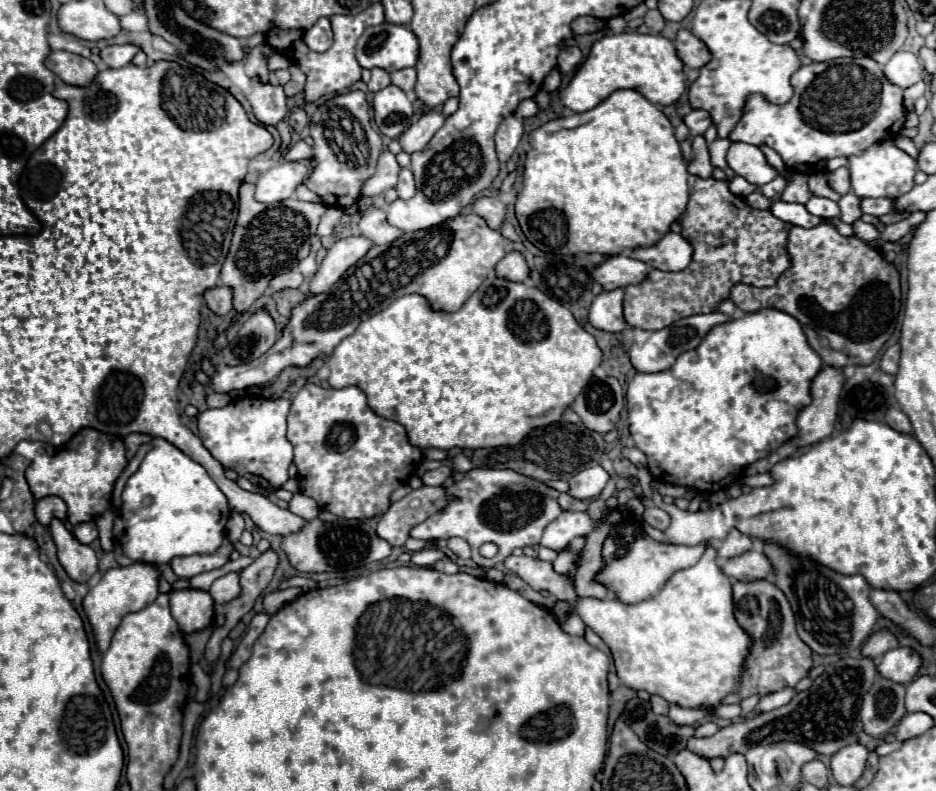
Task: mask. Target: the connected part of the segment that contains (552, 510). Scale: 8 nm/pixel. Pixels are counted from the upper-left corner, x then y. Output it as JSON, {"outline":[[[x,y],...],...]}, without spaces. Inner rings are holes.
{"outline":[[[473,468],[447,492],[453,496],[447,508],[429,516],[425,522],[413,526],[409,536],[445,540],[459,536],[469,542],[473,550],[471,560],[481,568],[493,568],[495,564],[503,562],[515,548],[539,544],[545,526],[561,514],[561,508],[557,504],[557,490],[547,488],[543,482],[525,478],[513,470]],[[485,542],[493,542],[499,548],[495,558],[483,558],[479,554],[479,548]]]}

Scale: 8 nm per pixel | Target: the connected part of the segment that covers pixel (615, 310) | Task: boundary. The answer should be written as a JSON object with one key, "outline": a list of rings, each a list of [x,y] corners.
{"outline":[[[611,290],[601,292],[595,296],[591,310],[589,310],[589,324],[603,332],[623,332],[629,328],[629,324],[623,318],[623,290]]]}

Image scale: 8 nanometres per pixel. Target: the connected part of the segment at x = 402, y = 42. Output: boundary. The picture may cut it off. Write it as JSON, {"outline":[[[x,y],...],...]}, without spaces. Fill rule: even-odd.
{"outline":[[[383,24],[367,28],[357,42],[361,68],[383,68],[387,72],[413,68],[419,60],[419,44],[409,28]]]}

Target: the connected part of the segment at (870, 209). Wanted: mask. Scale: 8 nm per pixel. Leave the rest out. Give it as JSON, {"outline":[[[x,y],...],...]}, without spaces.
{"outline":[[[863,198],[861,200],[861,212],[863,214],[873,214],[873,216],[883,216],[893,210],[893,200],[887,198]]]}

